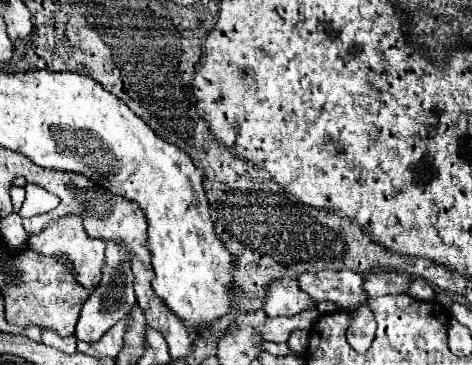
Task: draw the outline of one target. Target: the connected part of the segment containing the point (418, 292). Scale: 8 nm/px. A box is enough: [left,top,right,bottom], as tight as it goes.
[408,278,436,300]

